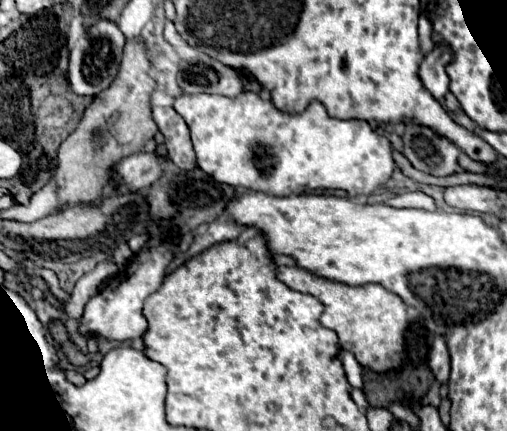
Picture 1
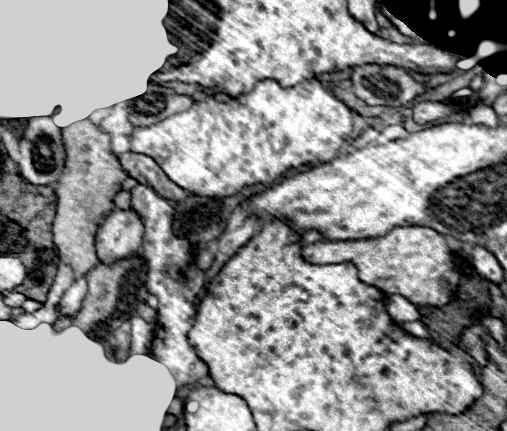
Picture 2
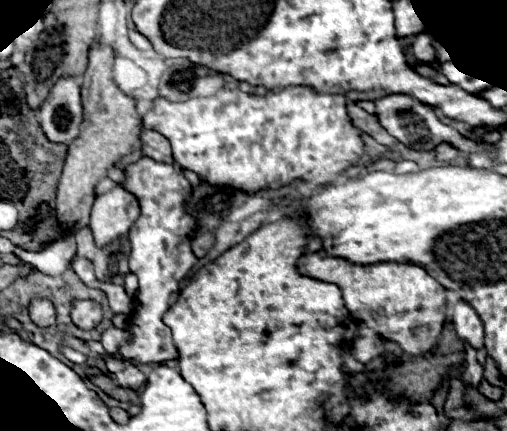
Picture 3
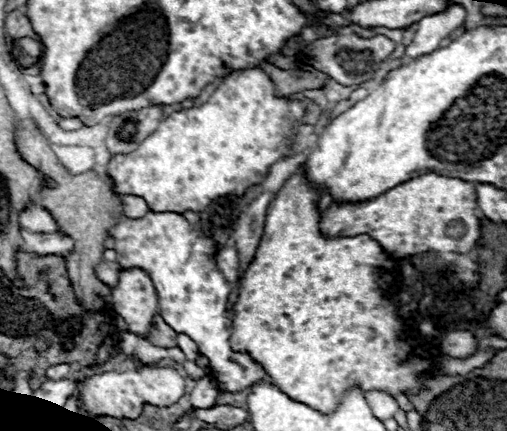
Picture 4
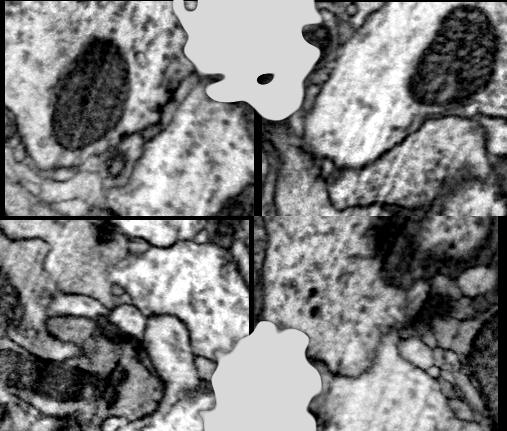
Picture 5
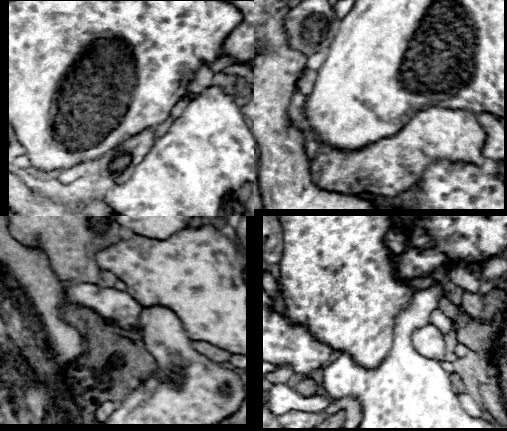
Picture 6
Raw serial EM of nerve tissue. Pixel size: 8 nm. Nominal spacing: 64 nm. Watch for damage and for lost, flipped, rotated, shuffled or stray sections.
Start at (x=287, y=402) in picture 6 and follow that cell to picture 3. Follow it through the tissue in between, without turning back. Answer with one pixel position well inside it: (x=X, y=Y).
(x=112, y=337)

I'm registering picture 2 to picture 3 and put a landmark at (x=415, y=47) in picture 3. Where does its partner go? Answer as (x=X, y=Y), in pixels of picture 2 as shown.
(x=373, y=15)

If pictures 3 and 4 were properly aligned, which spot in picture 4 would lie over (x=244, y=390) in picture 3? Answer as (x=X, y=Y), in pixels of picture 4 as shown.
(x=336, y=370)

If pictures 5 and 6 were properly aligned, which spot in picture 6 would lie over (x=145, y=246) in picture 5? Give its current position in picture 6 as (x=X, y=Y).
(x=138, y=236)

